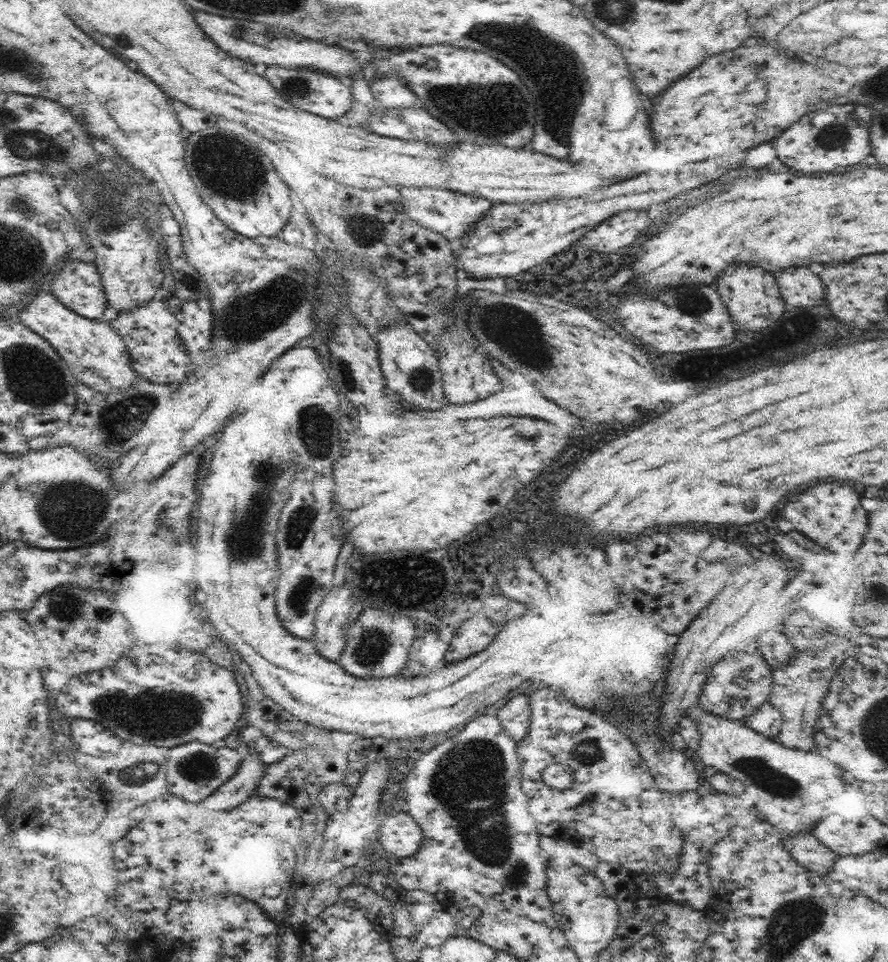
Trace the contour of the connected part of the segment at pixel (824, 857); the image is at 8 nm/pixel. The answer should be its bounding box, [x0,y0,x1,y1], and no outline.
[783,832,838,876]

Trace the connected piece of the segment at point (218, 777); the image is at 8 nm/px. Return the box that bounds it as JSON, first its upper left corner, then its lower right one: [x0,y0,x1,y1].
[166,741,243,803]

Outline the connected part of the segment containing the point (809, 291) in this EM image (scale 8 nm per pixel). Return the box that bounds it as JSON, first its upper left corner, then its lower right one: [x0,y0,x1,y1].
[776,268,824,306]

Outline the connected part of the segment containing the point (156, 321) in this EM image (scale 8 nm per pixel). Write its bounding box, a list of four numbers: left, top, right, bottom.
[107,294,191,385]

